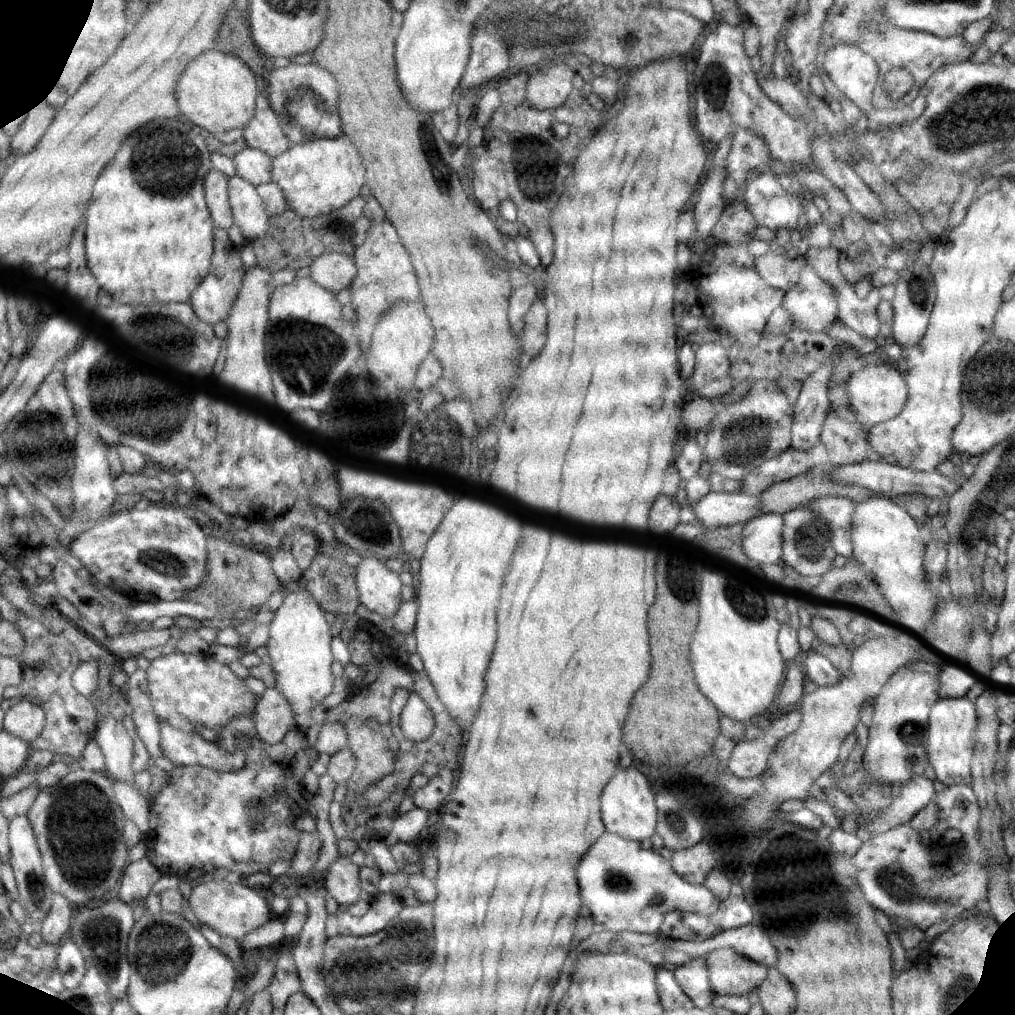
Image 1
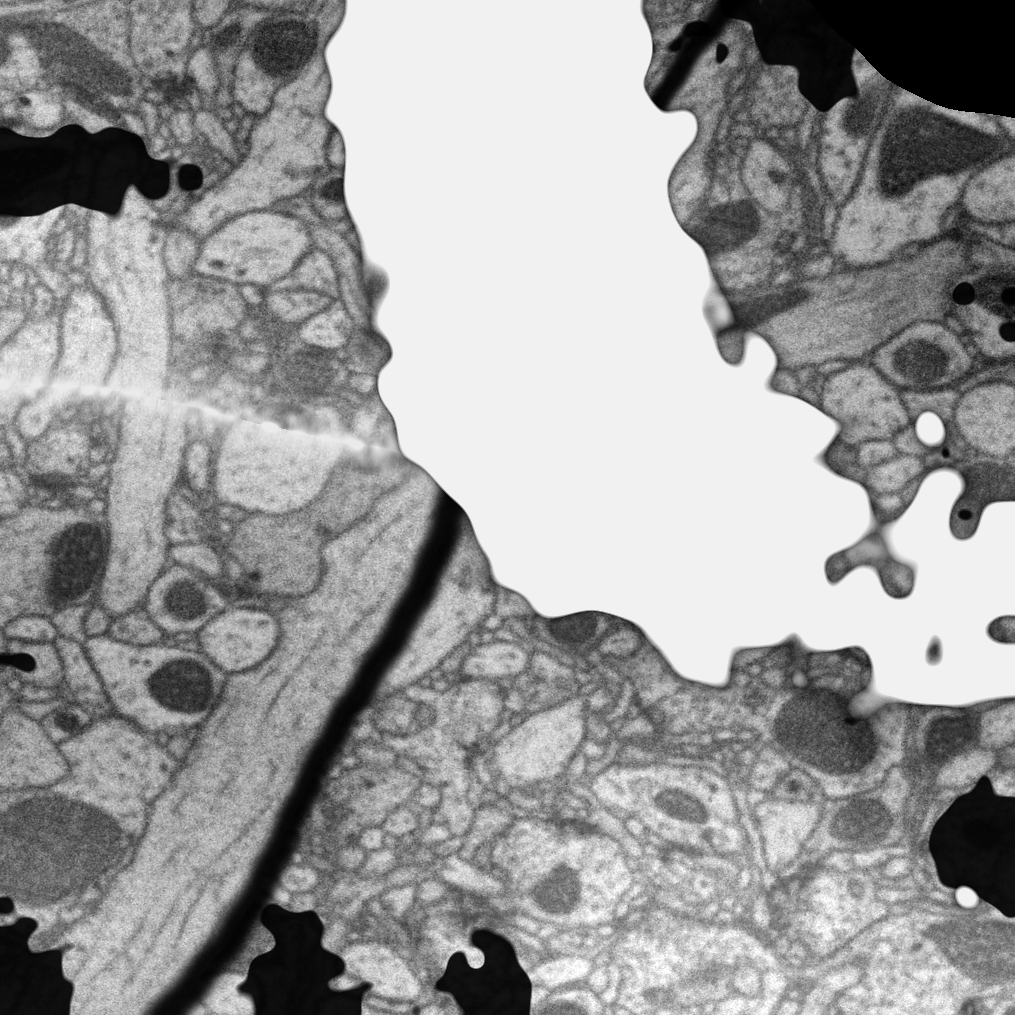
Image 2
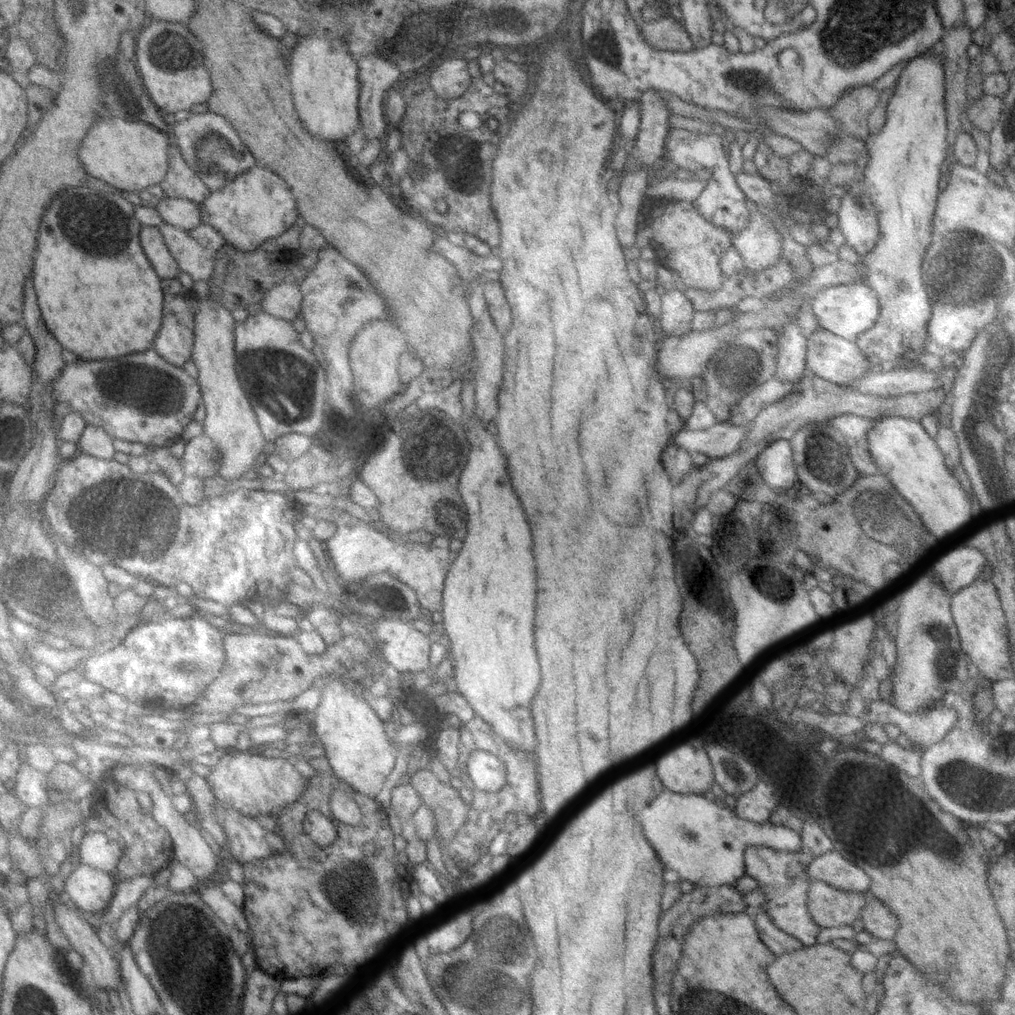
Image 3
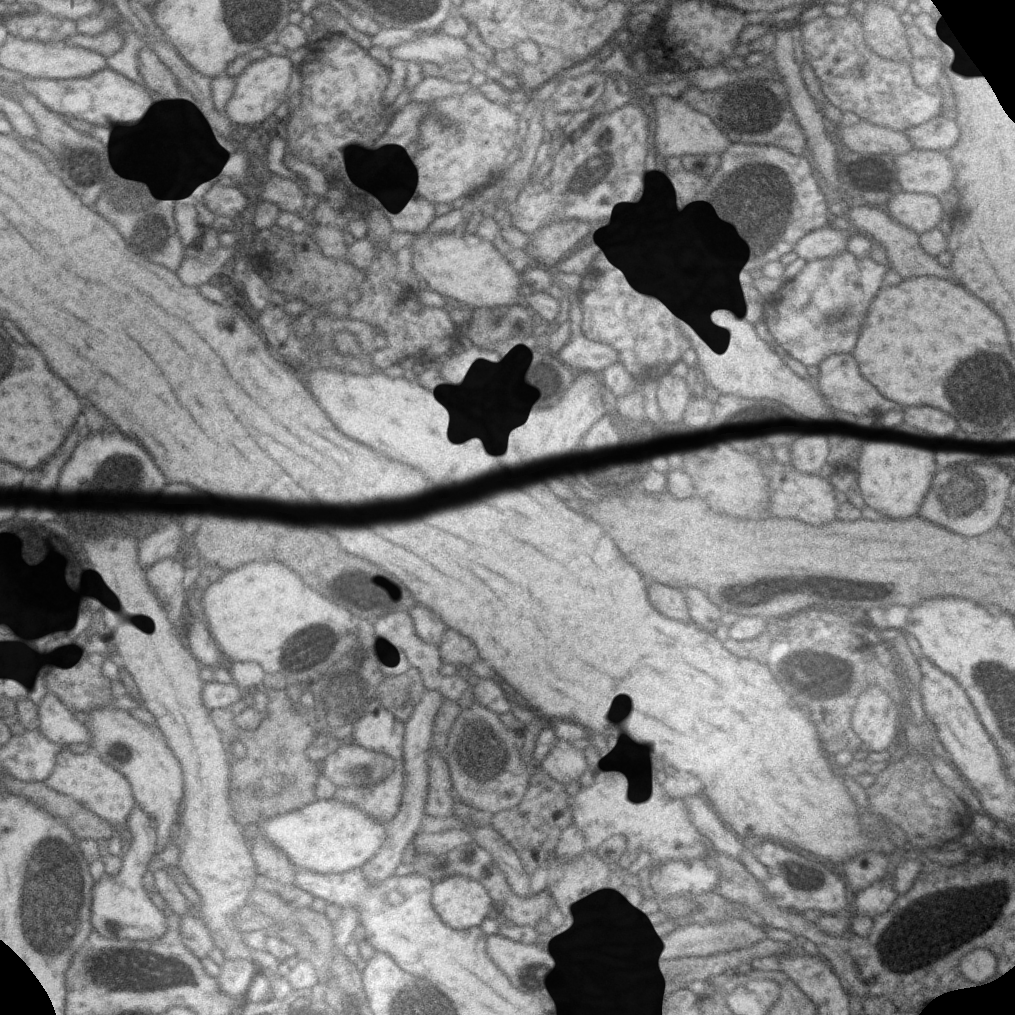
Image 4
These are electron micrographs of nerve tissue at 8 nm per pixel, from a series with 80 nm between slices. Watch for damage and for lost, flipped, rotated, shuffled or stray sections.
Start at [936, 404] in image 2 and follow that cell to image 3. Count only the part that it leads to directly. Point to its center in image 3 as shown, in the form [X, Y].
[181, 182]

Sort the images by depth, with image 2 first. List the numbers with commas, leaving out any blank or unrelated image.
2, 4, 1, 3

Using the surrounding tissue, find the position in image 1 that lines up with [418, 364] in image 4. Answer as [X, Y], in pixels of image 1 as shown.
[400, 646]

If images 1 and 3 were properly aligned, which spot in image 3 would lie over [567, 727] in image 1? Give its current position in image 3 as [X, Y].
[632, 743]

